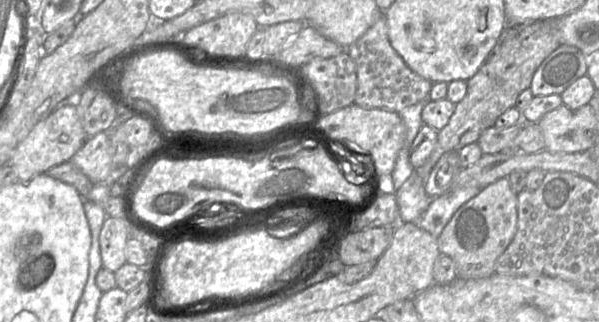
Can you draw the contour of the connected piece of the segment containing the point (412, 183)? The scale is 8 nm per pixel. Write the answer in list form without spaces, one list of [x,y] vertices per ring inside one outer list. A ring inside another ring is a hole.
[[[414,171],[396,191],[398,223],[418,222],[434,198],[427,195],[424,181]]]

